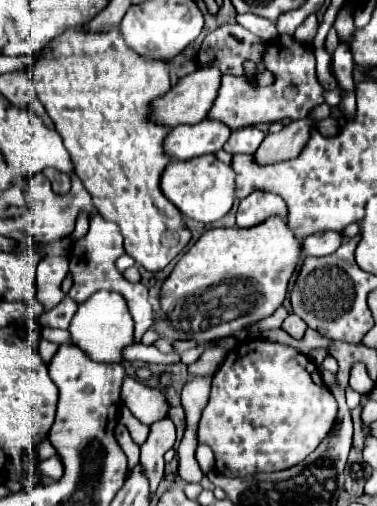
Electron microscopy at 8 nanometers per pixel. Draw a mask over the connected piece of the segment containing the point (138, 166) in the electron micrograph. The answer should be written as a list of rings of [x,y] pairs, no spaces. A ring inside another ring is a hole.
[[[73,28],[61,32],[59,38],[43,48],[43,56],[31,68],[31,82],[53,120],[55,130],[63,138],[63,144],[75,164],[75,172],[91,194],[95,210],[105,220],[115,222],[121,228],[125,254],[129,254],[145,270],[161,272],[191,240],[191,230],[183,222],[181,212],[159,188],[161,174],[173,158],[163,150],[163,138],[167,138],[169,128],[151,118],[151,102],[167,94],[171,88],[169,66],[129,50],[119,30],[91,34],[83,28]]]

